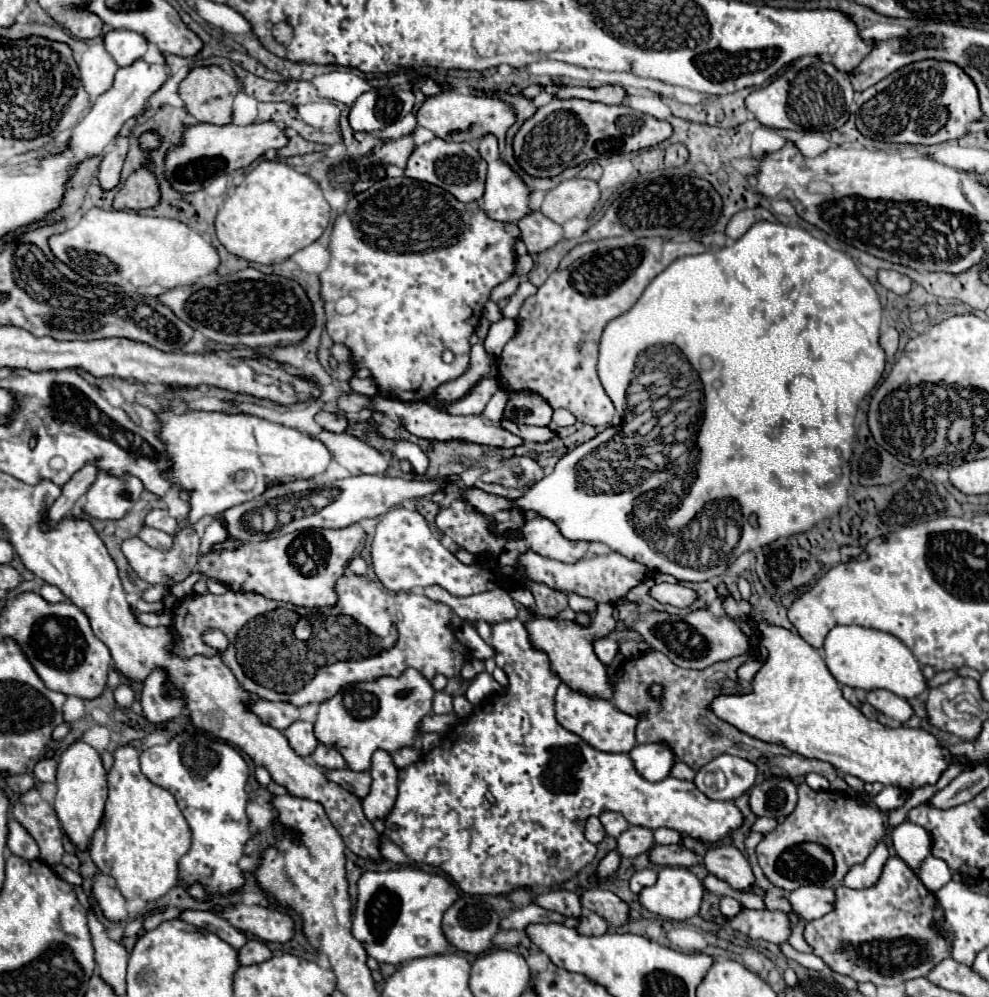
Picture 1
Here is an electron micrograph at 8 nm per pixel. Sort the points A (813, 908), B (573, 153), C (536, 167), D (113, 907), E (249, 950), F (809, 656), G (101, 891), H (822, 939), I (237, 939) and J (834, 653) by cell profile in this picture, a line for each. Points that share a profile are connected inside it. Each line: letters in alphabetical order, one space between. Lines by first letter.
A
B C
D G
E
F
H
I
J

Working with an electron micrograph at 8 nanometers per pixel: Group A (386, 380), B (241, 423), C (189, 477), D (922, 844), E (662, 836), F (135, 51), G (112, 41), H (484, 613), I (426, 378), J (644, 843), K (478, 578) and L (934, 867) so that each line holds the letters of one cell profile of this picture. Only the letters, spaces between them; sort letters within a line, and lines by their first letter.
A I
B C
D
E
F G
H
J
K
L

